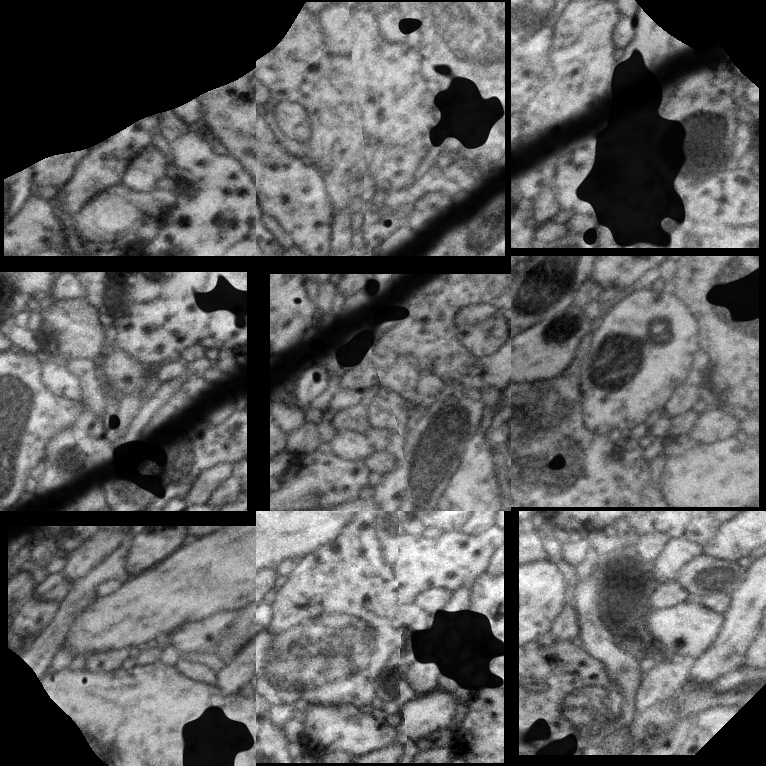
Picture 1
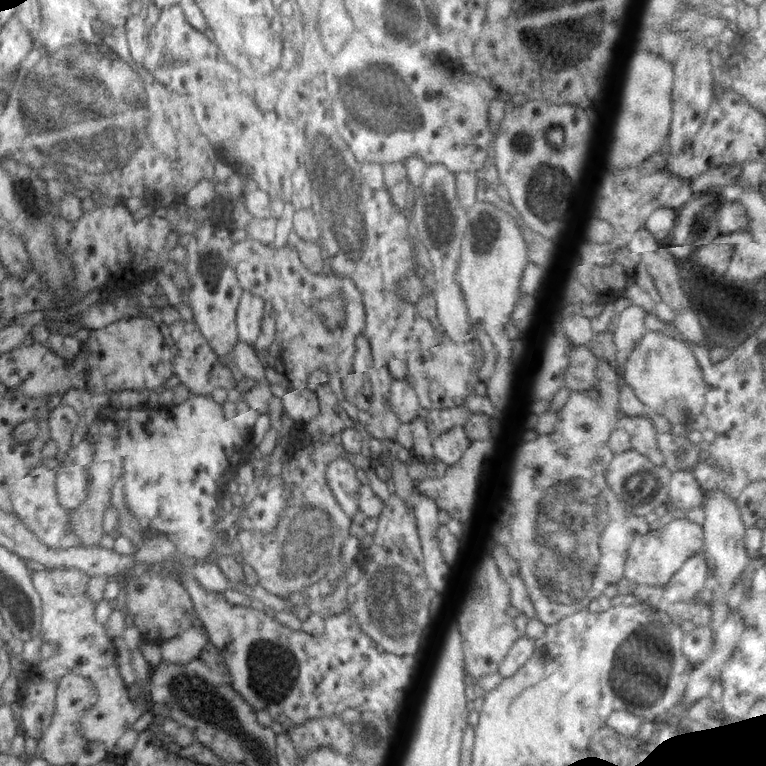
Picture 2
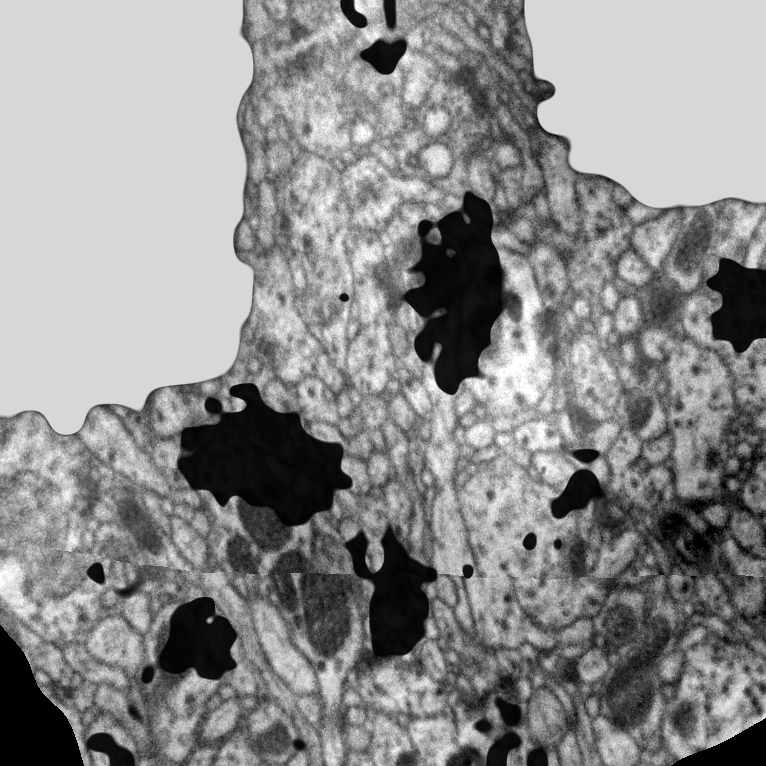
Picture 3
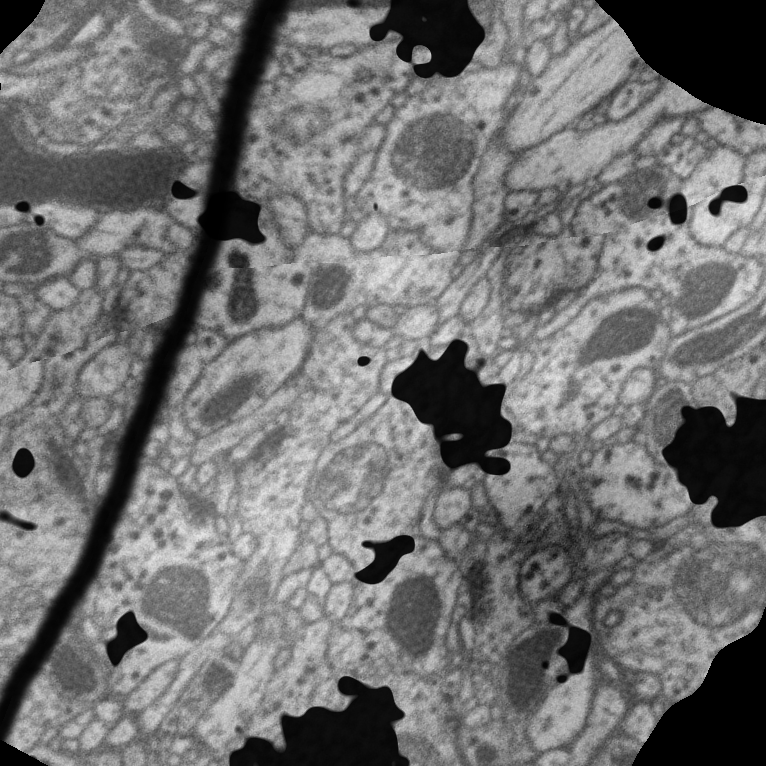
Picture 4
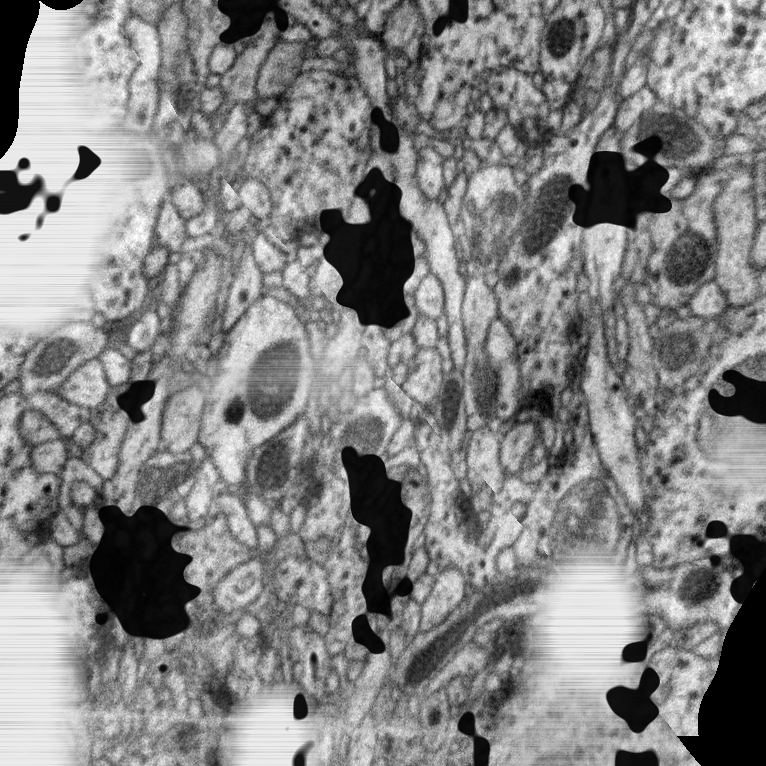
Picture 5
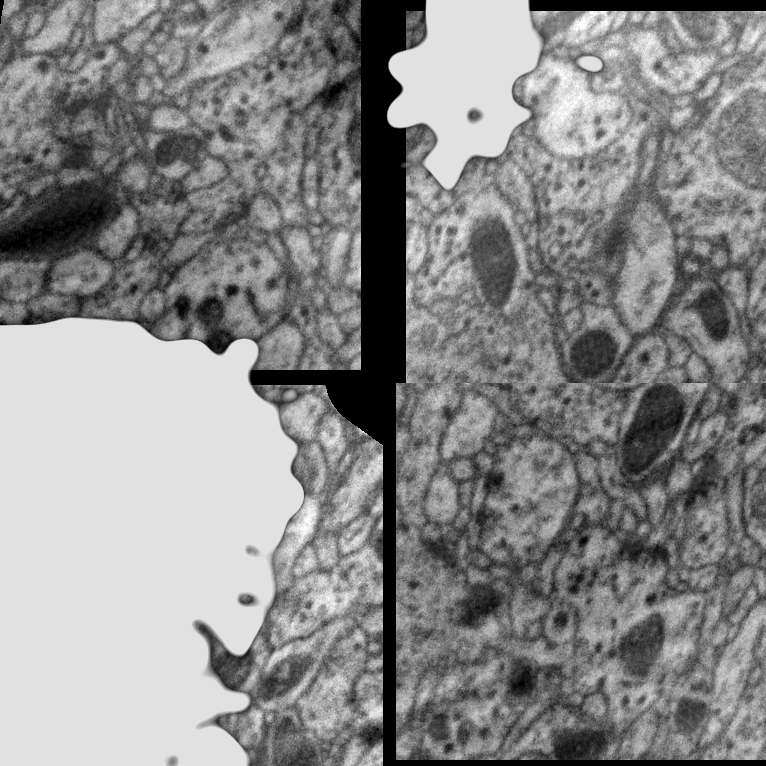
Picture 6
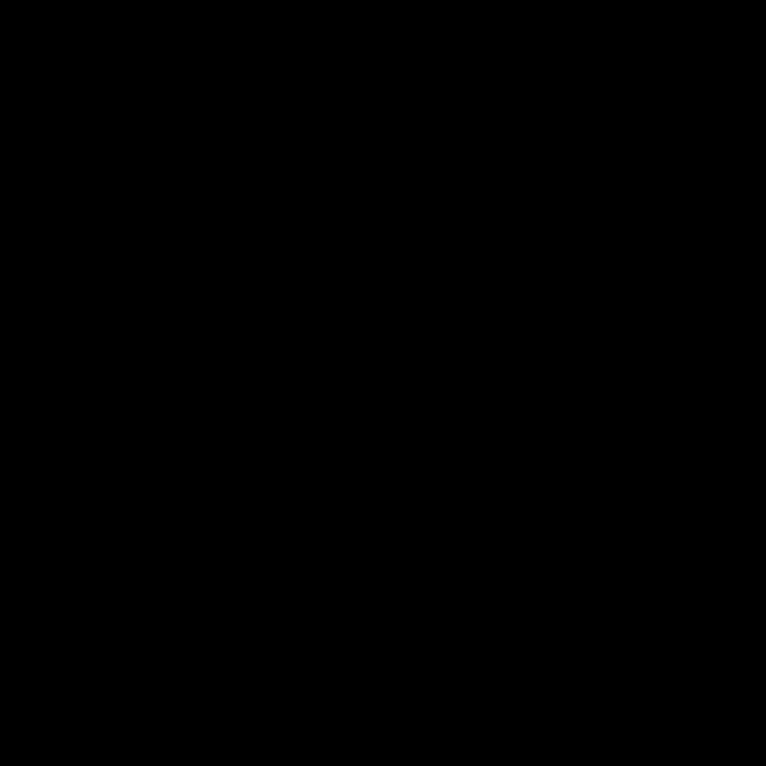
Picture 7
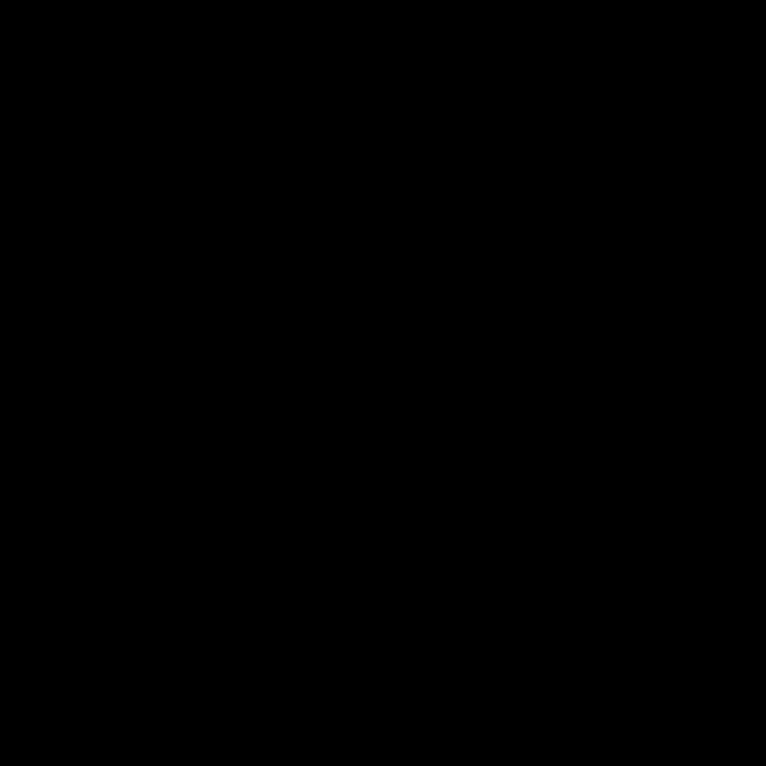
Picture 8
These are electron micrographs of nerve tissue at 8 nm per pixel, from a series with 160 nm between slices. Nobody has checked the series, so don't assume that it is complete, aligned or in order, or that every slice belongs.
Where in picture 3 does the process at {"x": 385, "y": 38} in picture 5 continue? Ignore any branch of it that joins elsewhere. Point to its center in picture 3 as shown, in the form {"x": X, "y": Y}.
{"x": 549, "y": 725}

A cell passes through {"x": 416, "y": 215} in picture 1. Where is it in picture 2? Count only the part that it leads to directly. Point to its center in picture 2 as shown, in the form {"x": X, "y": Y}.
{"x": 318, "y": 316}

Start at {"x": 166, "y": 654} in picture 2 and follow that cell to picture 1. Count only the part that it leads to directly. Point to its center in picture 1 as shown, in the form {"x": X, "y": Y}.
{"x": 55, "y": 378}

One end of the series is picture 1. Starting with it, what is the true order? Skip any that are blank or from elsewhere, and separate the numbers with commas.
1, 2, 4, 6, 3, 5

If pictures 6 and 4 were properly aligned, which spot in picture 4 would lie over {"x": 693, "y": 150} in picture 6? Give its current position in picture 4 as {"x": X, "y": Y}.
{"x": 639, "y": 584}

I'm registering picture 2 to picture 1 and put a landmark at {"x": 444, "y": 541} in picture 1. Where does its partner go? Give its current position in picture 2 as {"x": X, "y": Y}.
{"x": 569, "y": 398}

